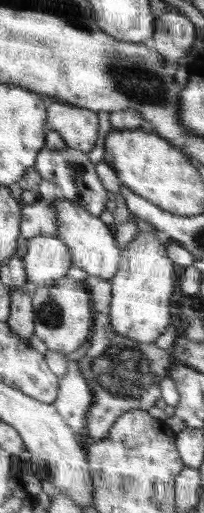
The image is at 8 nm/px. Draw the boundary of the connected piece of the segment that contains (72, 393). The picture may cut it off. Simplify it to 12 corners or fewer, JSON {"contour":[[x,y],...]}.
{"contour":[[70,360],[57,393],[58,414],[86,436],[93,388]]}

